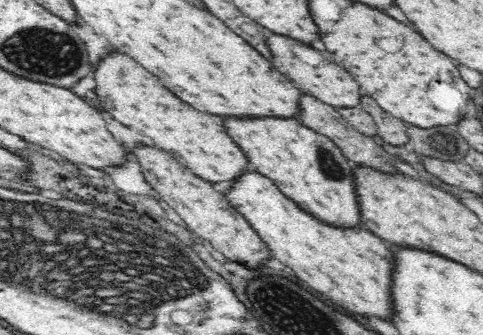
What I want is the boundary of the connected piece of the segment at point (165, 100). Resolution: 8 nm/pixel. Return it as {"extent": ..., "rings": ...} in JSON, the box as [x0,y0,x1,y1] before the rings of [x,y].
{"extent":[92,51,250,184],"rings":[[[119,51],[112,52],[108,58],[100,59],[100,66],[92,77],[104,110],[124,126],[150,137],[156,147],[188,167],[196,176],[214,184],[236,183],[248,172],[250,161],[229,136],[223,117],[202,114],[190,104],[178,100],[178,96],[166,90],[154,74],[144,70],[133,58]]]}

